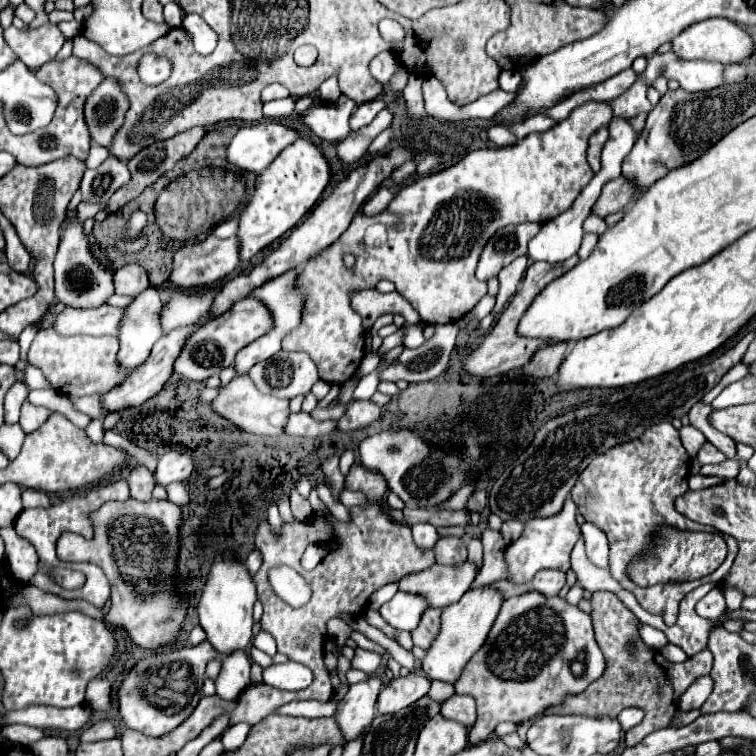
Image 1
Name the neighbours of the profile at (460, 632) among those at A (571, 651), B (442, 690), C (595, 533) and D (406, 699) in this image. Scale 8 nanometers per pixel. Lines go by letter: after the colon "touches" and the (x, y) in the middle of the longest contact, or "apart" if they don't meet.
A: touches (483, 642)
B: touches (443, 681)
C: apart
D: touches (425, 674)

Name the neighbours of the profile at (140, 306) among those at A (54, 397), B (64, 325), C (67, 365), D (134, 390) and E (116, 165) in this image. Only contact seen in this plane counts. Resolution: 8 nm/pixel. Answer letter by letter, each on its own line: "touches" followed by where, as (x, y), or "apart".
A: apart
B: touches (120, 323)
C: touches (116, 359)
D: touches (146, 359)
E: apart

